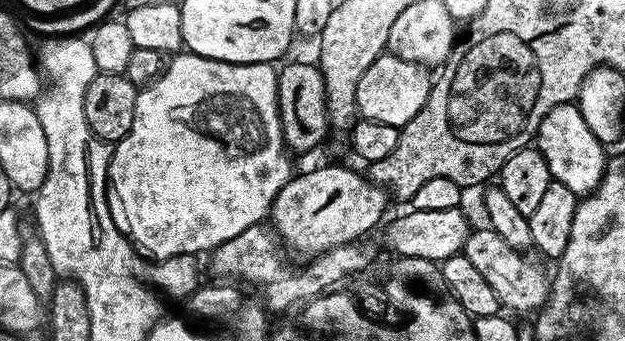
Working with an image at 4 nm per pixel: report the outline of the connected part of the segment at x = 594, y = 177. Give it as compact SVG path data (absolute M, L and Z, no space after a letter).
M575 103L563 104L550 110L548 118L542 122L542 126L538 126L534 147L540 151L542 158L546 158L546 166L550 166L553 180L574 190L576 197L590 195L602 182L606 163L605 145L594 136Z

